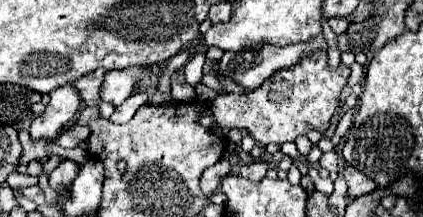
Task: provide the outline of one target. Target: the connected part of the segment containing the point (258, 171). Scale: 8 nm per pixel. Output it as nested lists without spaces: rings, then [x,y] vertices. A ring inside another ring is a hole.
[[[253,162],[253,164],[241,166],[239,174],[241,174],[243,178],[247,178],[247,180],[253,180],[253,182],[257,182],[257,180],[265,178],[265,172],[267,172],[269,168],[273,168],[273,164],[267,164],[267,162]]]

